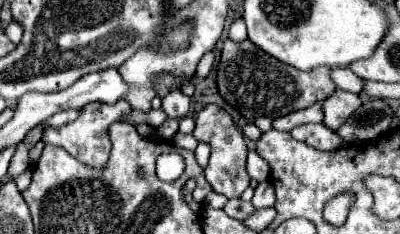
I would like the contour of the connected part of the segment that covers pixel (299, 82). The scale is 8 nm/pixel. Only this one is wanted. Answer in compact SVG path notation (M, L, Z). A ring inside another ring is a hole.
M226 40L218 64L218 90L224 100L232 104L246 120L254 120L256 116L286 116L294 110L324 102L336 90L336 84L330 78L328 66L314 68L310 72L300 72L288 64L274 60L272 56L256 48L250 40L244 40L240 44Z

